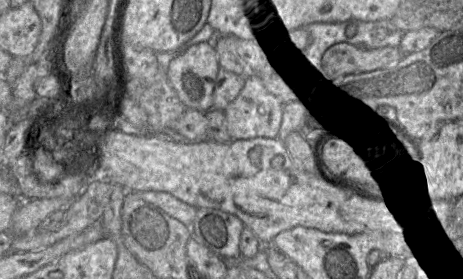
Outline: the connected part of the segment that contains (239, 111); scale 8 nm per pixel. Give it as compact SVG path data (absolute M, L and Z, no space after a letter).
M261 73L247 76L239 95L225 109L227 128L232 140L256 137L276 138L279 135L286 100L270 93L264 85Z

